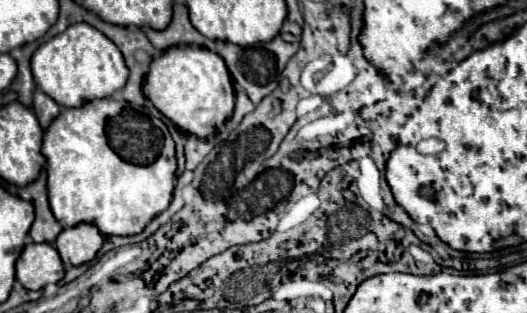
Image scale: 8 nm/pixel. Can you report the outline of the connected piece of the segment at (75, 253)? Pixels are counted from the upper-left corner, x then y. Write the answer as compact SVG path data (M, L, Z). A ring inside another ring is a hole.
M79 224L73 228L65 228L57 240L55 248L61 254L63 264L67 266L79 266L95 258L103 244L103 234L93 224Z

